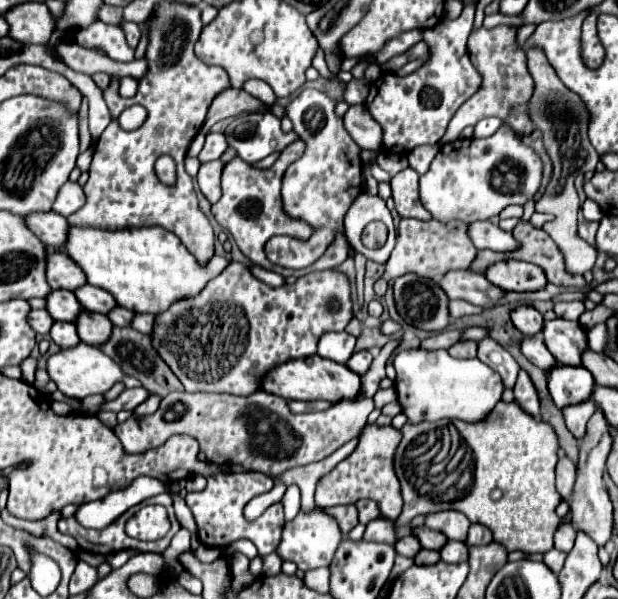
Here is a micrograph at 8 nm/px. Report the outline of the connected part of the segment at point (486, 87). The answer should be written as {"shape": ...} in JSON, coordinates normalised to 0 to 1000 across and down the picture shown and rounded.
{"shape":[[[814,42],[798,48],[786,48],[780,43],[764,50],[756,68],[756,83],[759,83],[762,107],[772,114],[782,137],[778,137],[775,150],[736,187],[714,240],[739,234],[752,210],[769,210],[775,200],[782,200],[788,194],[804,194],[811,200],[824,200],[824,207],[833,217],[840,217],[846,224],[859,224],[859,207],[850,194],[850,170],[862,157],[862,130],[853,120],[850,83],[837,75],[835,58],[835,47]]]}

